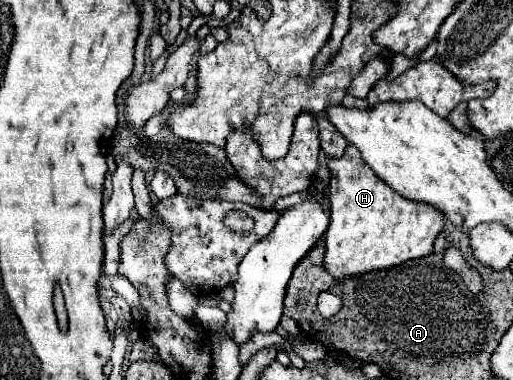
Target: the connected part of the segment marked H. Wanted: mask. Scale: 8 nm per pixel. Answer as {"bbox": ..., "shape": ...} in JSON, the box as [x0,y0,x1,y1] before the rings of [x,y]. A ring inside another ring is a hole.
{"bbox":[325,145,445,279],"shape":[[[347,145],[343,157],[329,161],[331,223],[325,233],[325,265],[335,279],[387,269],[433,251],[433,241],[445,225],[445,215],[429,203],[401,197],[361,159],[355,145]]]}

